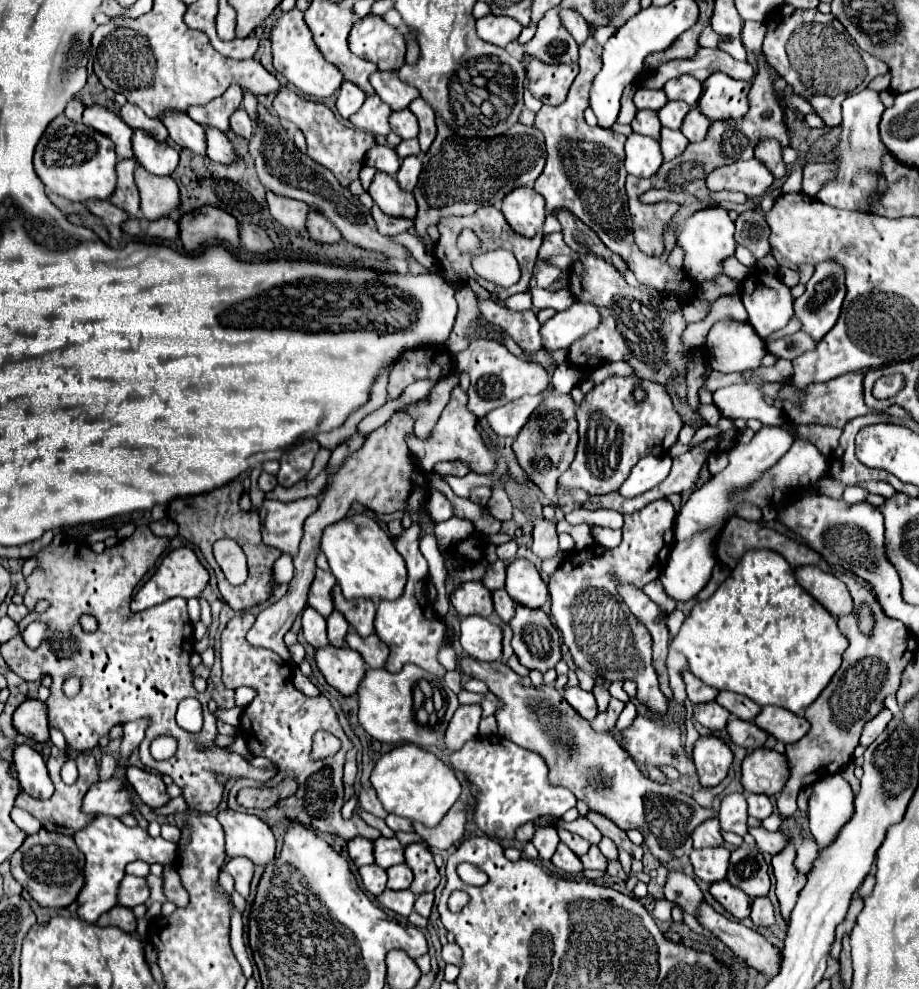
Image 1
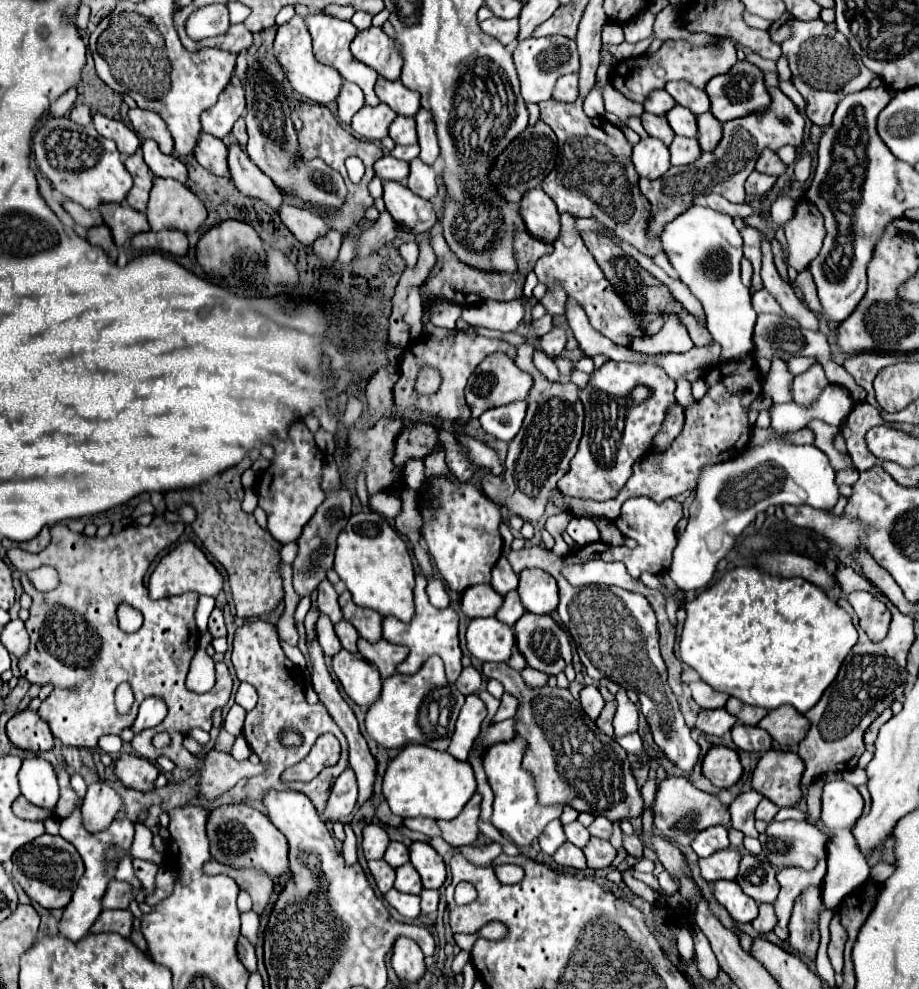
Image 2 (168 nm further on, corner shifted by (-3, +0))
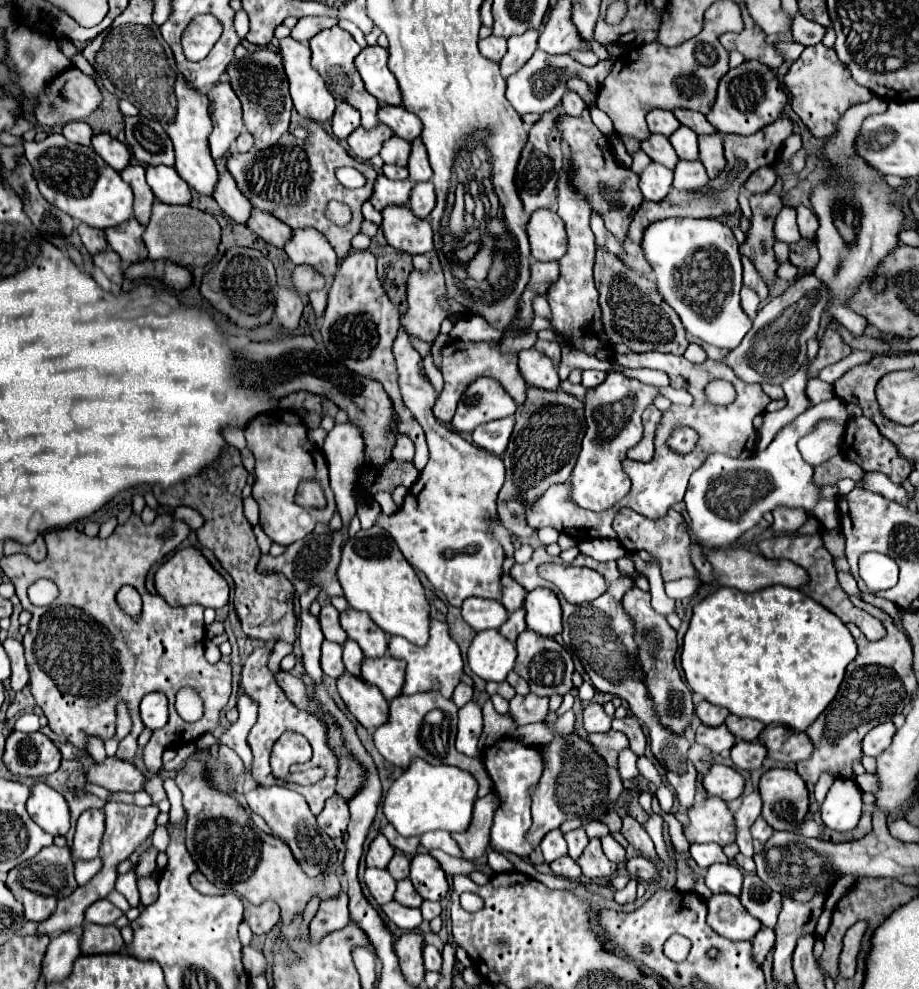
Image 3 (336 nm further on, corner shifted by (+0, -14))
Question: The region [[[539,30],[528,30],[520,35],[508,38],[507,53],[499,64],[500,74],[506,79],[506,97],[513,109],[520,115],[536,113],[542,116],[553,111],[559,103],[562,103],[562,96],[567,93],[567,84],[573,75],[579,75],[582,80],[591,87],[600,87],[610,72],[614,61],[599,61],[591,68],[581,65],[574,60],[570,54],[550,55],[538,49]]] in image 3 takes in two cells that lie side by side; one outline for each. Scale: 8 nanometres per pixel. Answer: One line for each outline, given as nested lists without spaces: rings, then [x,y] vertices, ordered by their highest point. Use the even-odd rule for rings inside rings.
[[[528,30],[520,35],[508,38],[507,53],[499,64],[500,74],[503,79],[509,78],[532,58],[538,49],[539,30]]]
[[[537,49],[532,58],[521,69],[506,79],[507,101],[520,115],[536,113],[542,116],[542,114],[553,111],[559,103],[562,103],[562,96],[567,93],[567,84],[573,75],[579,75],[590,87],[600,87],[600,83],[605,80],[605,76],[610,72],[613,63],[614,61],[611,59],[603,60],[590,68],[581,65],[569,53],[550,55]]]

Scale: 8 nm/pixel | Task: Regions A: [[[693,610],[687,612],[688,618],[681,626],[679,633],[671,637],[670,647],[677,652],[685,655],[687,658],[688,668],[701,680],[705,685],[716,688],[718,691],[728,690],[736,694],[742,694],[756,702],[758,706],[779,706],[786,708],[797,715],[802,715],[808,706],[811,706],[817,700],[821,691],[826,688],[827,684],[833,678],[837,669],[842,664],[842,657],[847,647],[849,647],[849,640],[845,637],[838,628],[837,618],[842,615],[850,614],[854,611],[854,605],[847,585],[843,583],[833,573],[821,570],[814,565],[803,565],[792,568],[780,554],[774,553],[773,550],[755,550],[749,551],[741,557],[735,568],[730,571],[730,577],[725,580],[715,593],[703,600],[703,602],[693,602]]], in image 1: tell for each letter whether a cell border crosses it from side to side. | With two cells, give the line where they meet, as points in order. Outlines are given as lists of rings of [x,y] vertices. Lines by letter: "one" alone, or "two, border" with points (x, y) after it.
A: two, border (794, 568), (792, 572), (796, 581), (836, 619)

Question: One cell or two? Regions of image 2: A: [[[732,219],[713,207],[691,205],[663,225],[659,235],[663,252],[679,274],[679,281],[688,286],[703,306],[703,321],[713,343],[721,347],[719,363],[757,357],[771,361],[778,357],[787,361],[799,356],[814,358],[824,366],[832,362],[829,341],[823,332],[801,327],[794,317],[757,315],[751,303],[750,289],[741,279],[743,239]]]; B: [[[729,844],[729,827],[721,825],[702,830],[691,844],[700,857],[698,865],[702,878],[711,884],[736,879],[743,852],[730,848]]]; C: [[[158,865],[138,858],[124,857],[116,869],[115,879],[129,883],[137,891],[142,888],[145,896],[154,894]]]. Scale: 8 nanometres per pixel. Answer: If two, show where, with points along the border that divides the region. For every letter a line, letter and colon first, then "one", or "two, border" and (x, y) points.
A: two, border (757, 315), (752, 336), (754, 344), (752, 352), (756, 357)
B: two, border (728, 847), (719, 849), (706, 857), (700, 857)
C: two, border (132, 859), (134, 874), (141, 887)

